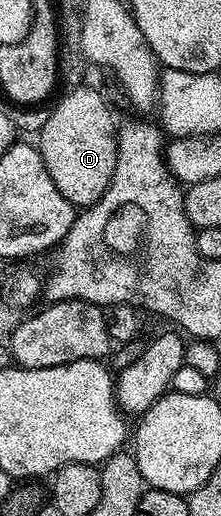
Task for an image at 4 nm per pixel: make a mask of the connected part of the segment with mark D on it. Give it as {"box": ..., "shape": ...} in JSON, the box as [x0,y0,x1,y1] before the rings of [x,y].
{"box":[36,88,118,207],"shape":[[[74,88],[78,89],[72,90],[43,123],[36,149],[62,198],[71,207],[89,207],[96,204],[110,186],[118,138],[114,117],[105,101],[92,89]]]}

